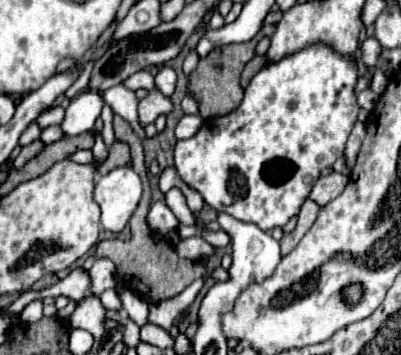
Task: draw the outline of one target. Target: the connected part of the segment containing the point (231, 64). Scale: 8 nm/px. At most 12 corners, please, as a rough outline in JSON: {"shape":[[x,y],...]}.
{"shape":[[255,38],[219,46],[189,74],[189,94],[201,118],[229,114],[241,104],[239,76],[255,56]]}

